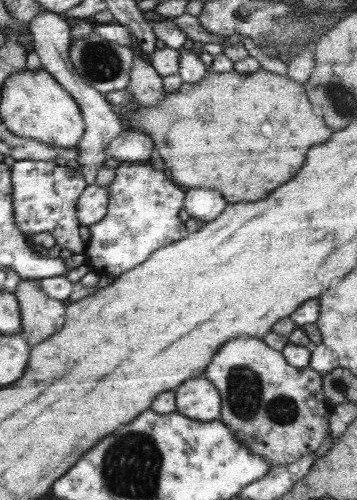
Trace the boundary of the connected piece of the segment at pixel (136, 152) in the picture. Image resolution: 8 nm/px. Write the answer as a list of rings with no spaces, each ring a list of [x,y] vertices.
[[[126,129],[110,141],[107,153],[120,162],[150,162],[155,145],[144,132]]]

